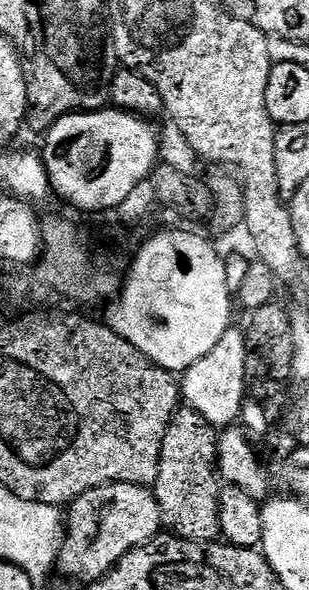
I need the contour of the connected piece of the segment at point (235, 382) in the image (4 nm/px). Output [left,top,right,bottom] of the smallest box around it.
[181,326,247,426]

